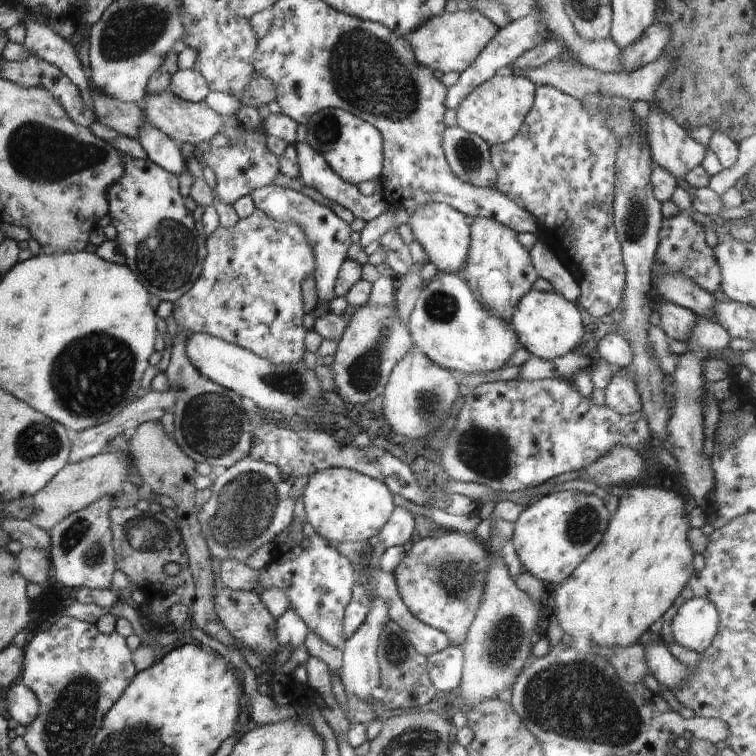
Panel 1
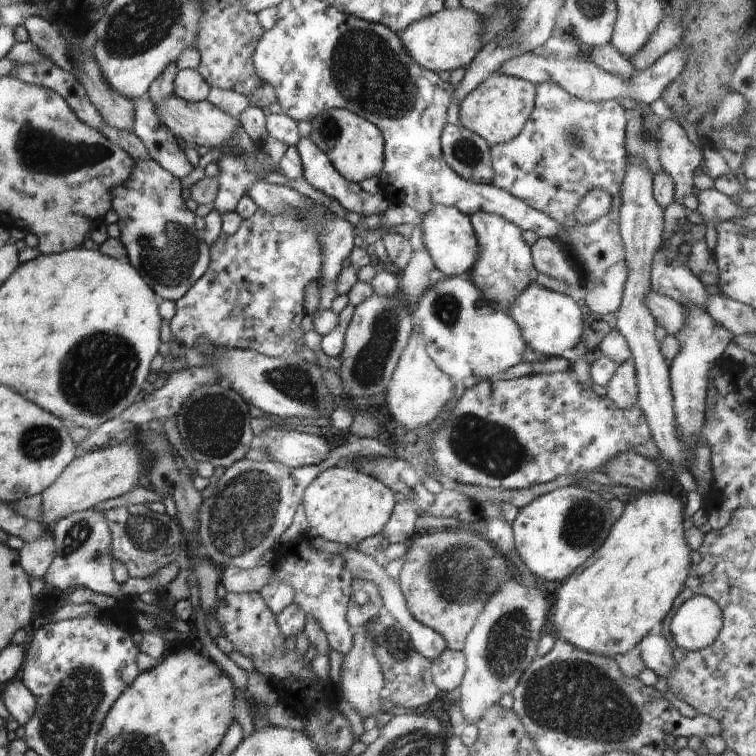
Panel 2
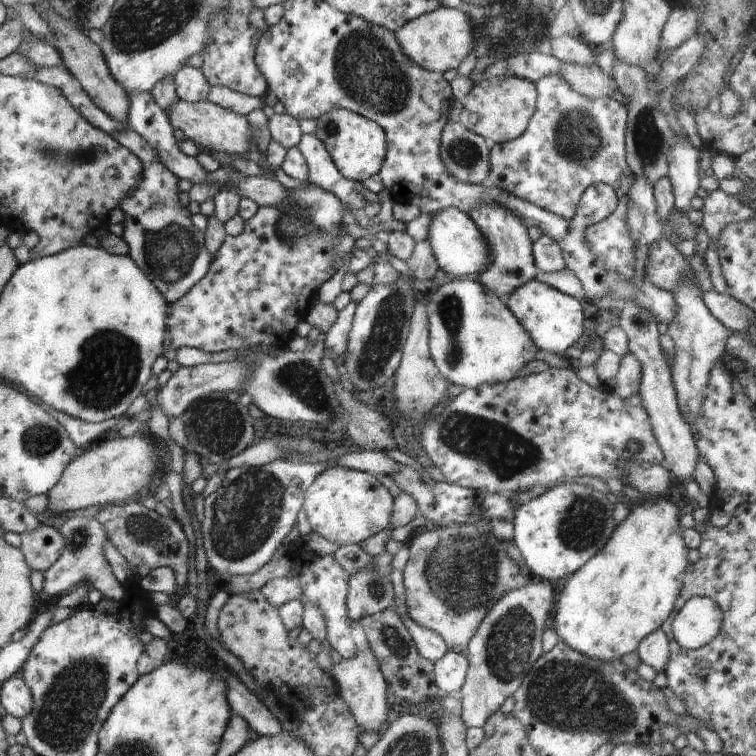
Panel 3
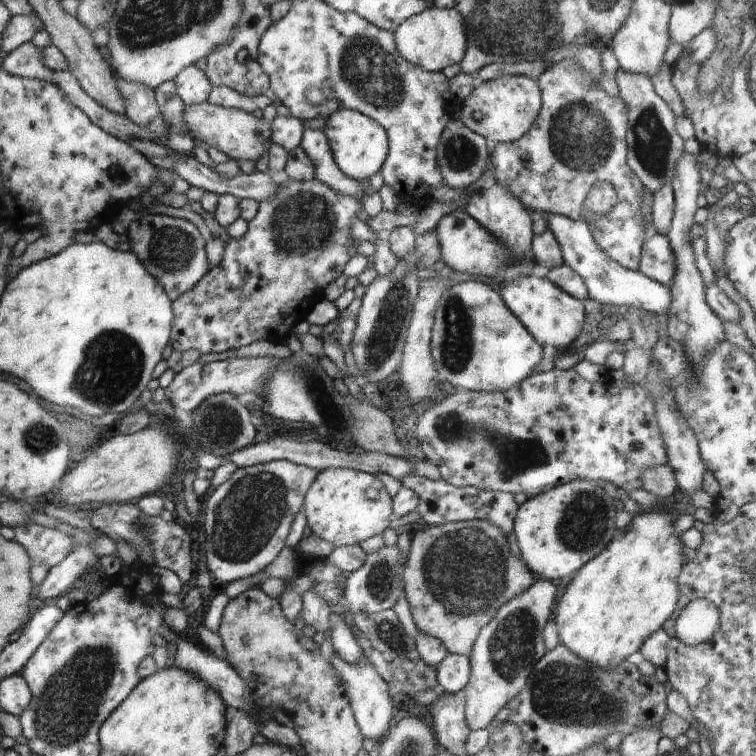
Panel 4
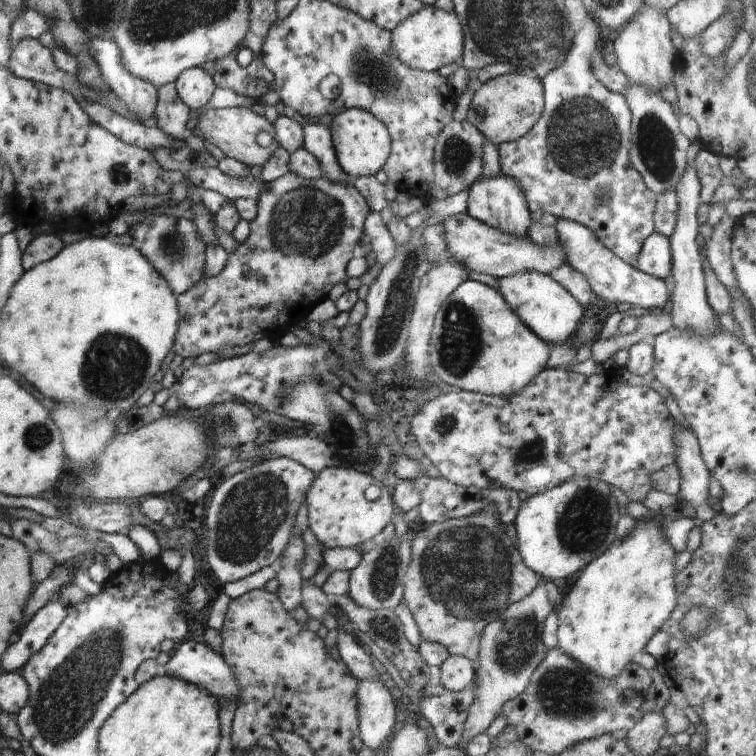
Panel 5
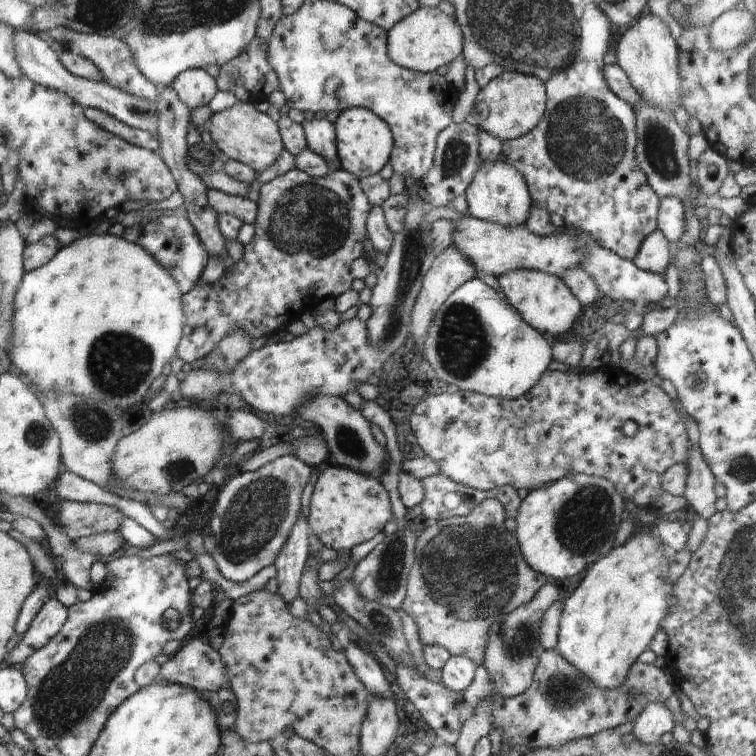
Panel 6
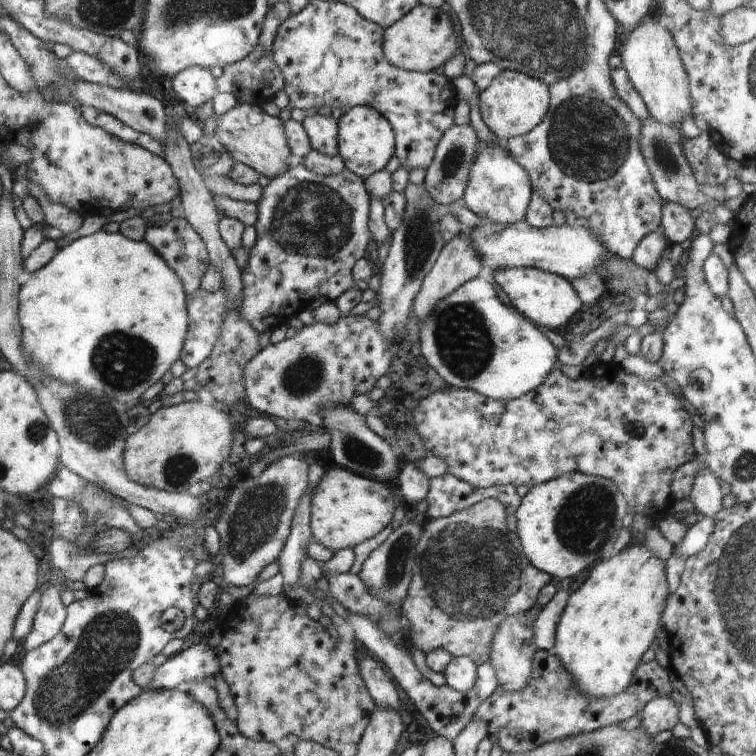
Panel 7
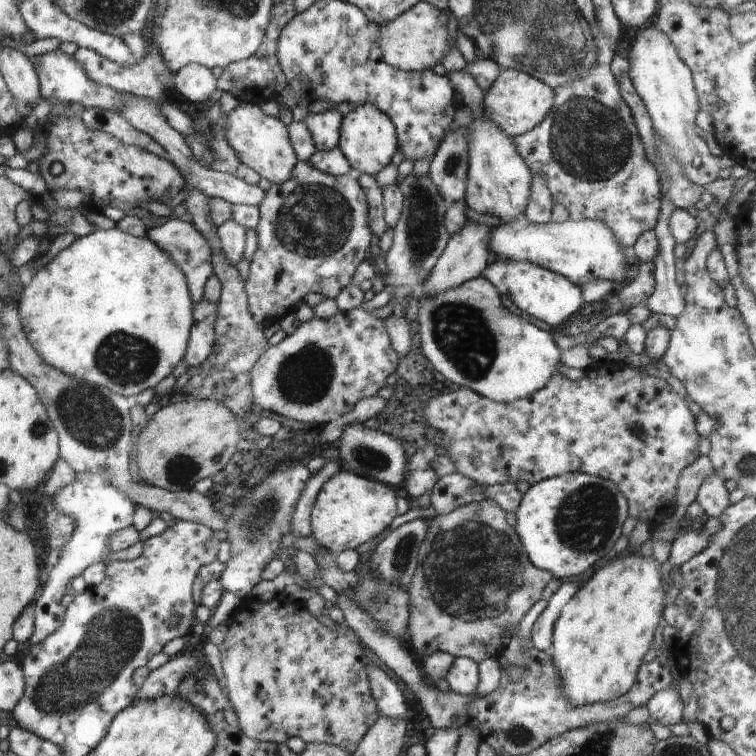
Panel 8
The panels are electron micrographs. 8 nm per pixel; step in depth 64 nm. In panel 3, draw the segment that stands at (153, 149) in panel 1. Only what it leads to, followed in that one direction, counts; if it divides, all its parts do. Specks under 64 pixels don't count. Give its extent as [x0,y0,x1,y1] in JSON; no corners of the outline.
[128,92,207,184]

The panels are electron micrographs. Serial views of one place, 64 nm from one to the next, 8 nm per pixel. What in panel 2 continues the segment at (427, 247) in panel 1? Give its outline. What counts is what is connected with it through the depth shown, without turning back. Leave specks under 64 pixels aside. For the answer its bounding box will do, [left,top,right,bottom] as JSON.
[419,205,477,277]

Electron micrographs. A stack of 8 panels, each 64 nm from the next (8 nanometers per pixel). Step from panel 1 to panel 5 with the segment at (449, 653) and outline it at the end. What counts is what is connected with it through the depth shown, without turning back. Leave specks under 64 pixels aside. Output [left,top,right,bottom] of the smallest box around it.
[440,655,475,691]

